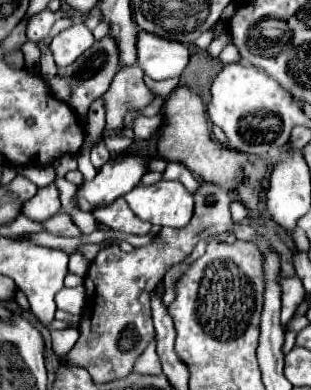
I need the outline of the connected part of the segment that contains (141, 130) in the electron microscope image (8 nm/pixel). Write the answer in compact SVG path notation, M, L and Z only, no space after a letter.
M156 114L156 116L138 116L134 122L134 134L138 140L150 140L160 128L162 128L164 116Z

